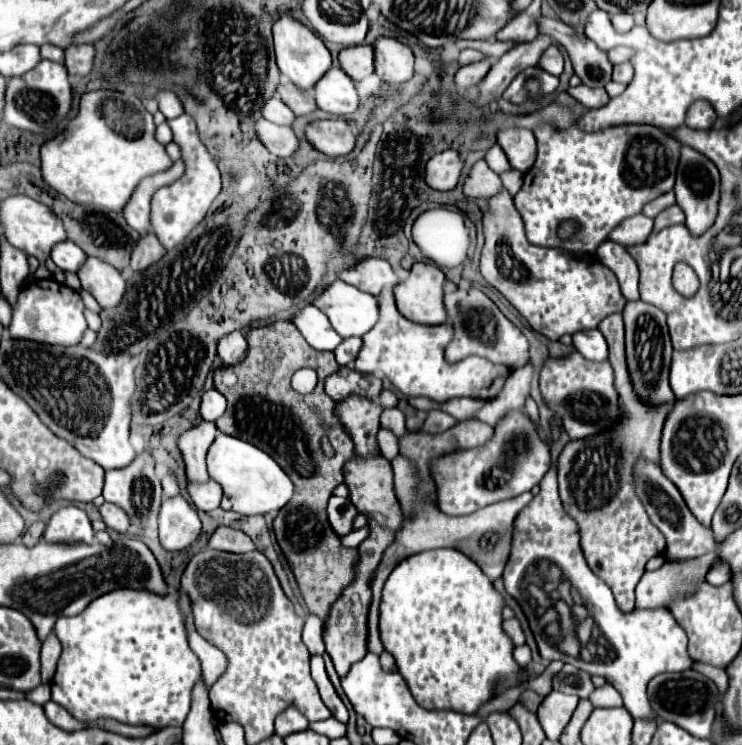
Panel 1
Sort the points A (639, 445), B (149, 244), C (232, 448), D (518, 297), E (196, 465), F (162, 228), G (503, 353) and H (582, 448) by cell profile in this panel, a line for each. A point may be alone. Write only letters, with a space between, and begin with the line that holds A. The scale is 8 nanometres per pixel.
A H
B
C
D
E
F
G

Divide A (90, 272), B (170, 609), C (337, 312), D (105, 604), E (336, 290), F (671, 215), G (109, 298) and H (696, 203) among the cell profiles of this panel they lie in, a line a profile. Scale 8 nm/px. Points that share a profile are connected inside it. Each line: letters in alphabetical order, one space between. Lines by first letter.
A G
B D
C E
F
H

